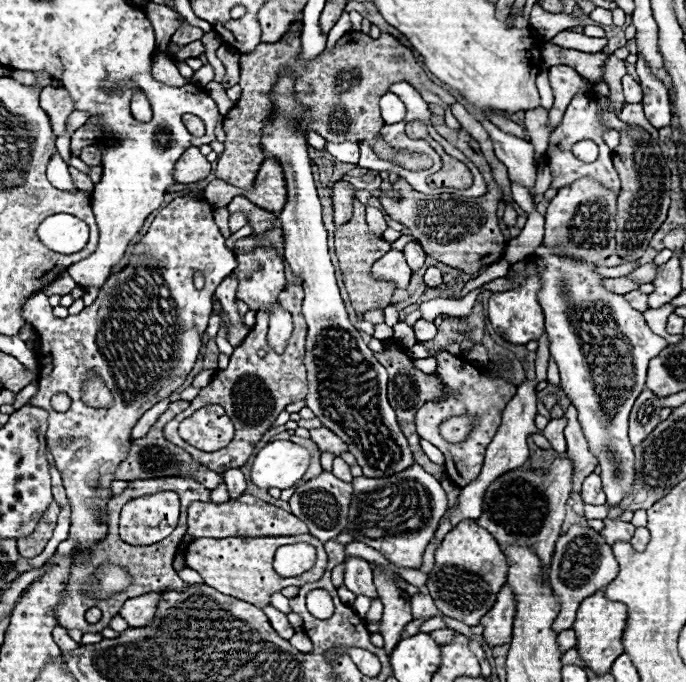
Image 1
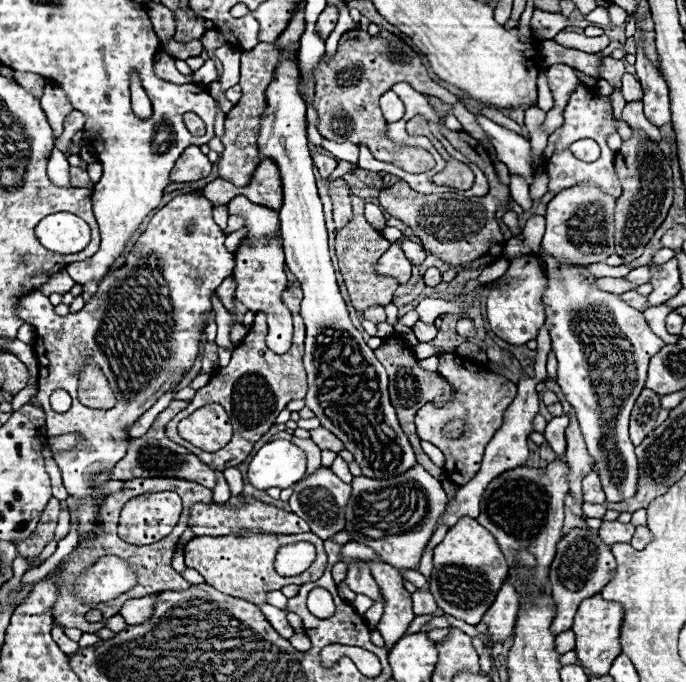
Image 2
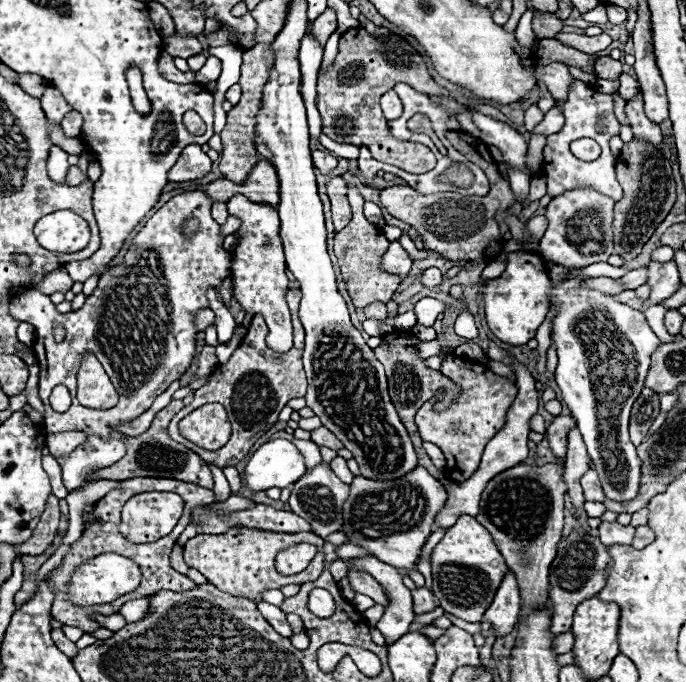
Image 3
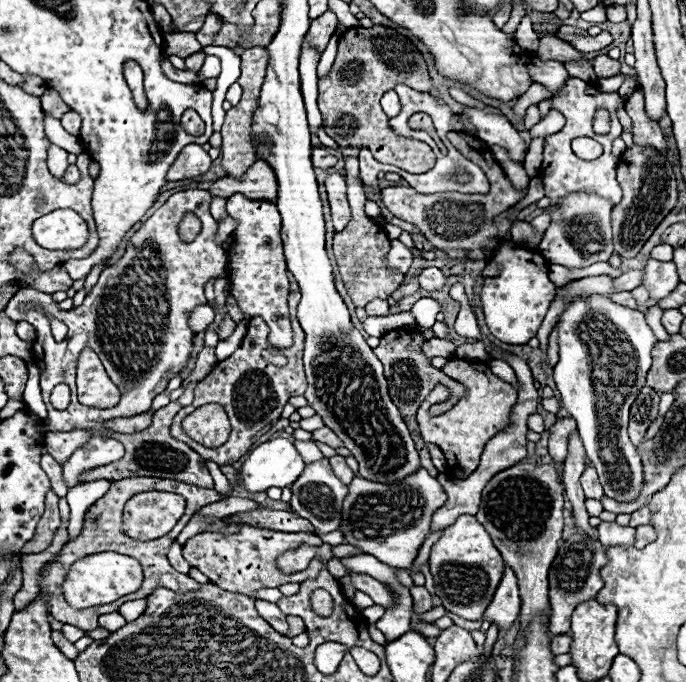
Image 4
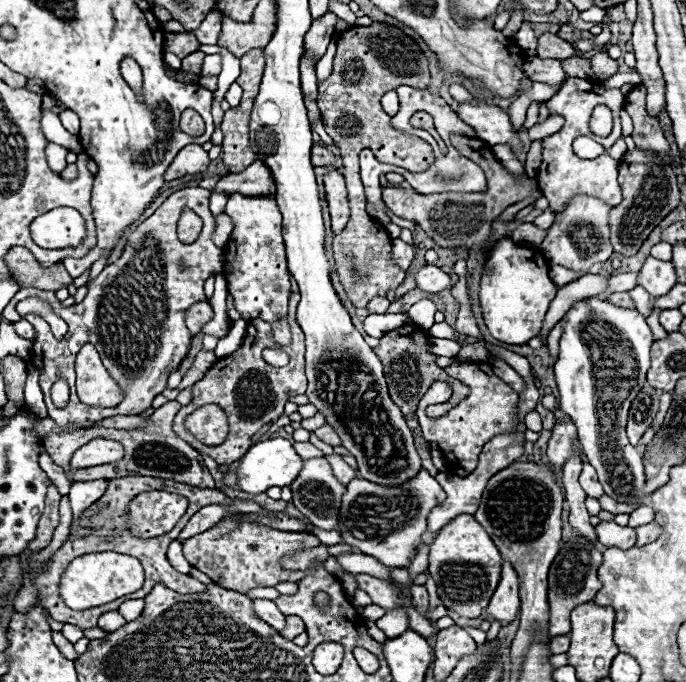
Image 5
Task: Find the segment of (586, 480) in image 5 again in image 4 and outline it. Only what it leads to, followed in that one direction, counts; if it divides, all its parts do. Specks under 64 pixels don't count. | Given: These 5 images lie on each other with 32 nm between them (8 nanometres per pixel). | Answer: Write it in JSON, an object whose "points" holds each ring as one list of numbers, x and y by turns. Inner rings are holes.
{"points":[[588,466,588,468,584,470,584,474,582,474,582,478,580,478,580,484,582,484,582,488,584,488,586,498,590,498,590,500,602,500,604,492,602,492,602,486,600,486,600,482,598,482,598,474,596,474,596,470,594,470,592,466]]}

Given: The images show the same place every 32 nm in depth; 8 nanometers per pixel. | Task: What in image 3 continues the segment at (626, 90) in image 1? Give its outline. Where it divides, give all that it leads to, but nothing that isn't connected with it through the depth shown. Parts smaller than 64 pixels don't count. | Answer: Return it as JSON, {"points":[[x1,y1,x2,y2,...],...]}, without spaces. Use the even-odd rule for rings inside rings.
{"points":[[623,73,620,76,620,87,618,89,618,92,622,96,622,98,628,101,637,94,641,93,641,90,640,85,635,78]]}

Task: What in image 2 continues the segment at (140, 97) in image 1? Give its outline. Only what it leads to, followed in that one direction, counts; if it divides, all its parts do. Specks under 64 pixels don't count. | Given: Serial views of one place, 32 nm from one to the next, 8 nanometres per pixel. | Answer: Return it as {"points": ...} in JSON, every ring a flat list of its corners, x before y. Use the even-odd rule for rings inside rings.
{"points":[[132,76,130,82,132,82,132,86,130,86,130,90,132,90,132,110,134,110,136,116,140,116,140,120,142,118,148,120,152,116,150,100,148,100,148,96,146,96,144,88,140,86,140,80,136,76]]}

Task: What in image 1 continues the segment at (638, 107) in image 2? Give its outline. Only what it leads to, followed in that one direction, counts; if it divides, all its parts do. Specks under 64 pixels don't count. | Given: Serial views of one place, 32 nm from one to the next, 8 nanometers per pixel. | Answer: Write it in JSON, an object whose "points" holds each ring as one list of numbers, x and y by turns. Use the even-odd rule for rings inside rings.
{"points":[[626,104,622,108,622,112,618,114,620,120,624,122,630,122,630,124,636,124,636,126,642,126,644,130,648,130,648,134,652,134,652,138,658,138,658,130,654,126,650,126,650,122,644,118,644,112,642,112,642,104]]}

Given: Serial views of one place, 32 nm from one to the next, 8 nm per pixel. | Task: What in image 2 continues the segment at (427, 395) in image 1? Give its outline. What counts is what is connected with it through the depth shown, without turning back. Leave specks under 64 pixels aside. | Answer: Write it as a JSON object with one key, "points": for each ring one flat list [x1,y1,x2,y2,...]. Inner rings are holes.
{"points":[[390,336,390,338,384,338,384,344,380,350,376,350,376,358,382,362,382,366,388,370,388,376,390,376,390,384,388,384,388,392,390,392,390,402,392,406,396,408,396,414,398,414,398,420,400,420,400,426,404,428,410,444,412,444,412,450,416,454,416,462,422,464,428,472,436,474,436,466,428,460,428,456,424,454,424,450,420,448,420,438,416,434,416,428,414,428,414,416,418,412,420,406,424,406,426,402,430,400,436,400,444,394,444,390,448,388,448,384,444,382,444,378,440,378,436,372,426,372,418,366,418,360,414,358,414,352,404,344,404,340,396,338,396,336]]}

